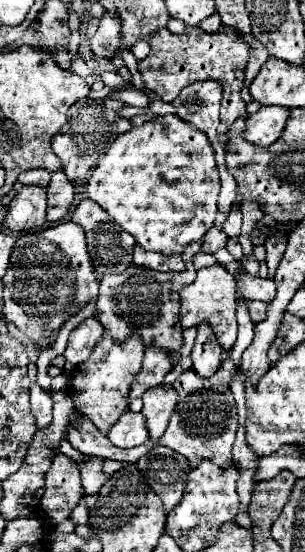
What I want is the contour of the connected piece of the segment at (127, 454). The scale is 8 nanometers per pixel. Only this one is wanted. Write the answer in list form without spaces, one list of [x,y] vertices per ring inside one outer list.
[[[86,416],[84,420],[80,420],[80,424],[76,424],[76,428],[72,428],[72,432],[68,432],[68,440],[78,452],[86,456],[102,456],[106,460],[116,460],[116,462],[138,462],[144,454],[148,454],[158,446],[158,442],[150,440],[142,446],[122,450],[110,444],[106,436]]]

